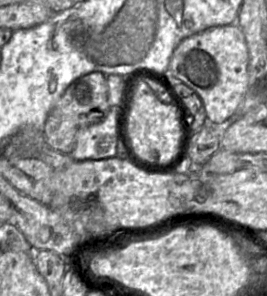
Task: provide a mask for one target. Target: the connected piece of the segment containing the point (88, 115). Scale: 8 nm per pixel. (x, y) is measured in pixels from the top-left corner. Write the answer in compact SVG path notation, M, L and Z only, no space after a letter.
M92 72L79 77L68 86L47 117L43 130L46 144L61 153L70 154L75 148L78 131L101 122L110 108L106 75Z

